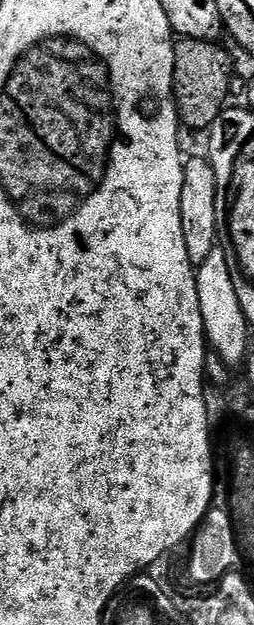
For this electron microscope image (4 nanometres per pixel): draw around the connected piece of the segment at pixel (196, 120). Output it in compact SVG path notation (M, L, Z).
M180 39L175 46L175 106L179 109L179 119L182 127L202 128L207 130L218 118L220 112L228 103L227 95L231 92L231 60L218 43L210 40Z

